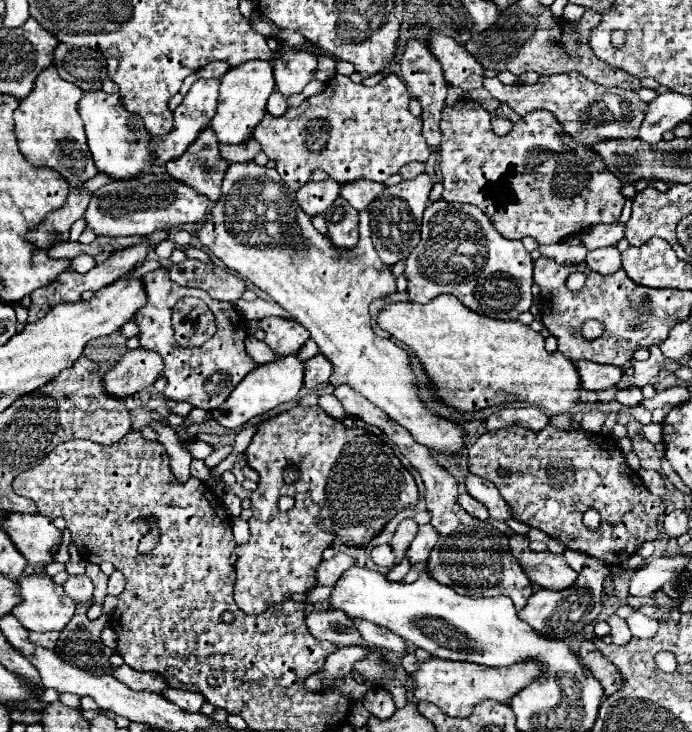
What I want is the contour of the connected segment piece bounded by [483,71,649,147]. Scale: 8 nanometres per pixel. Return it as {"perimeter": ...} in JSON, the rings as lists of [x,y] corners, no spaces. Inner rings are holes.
{"perimeter":[[[571,71],[571,73],[561,73],[561,75],[543,75],[535,85],[503,85],[497,77],[485,79],[483,87],[499,101],[507,101],[509,107],[525,115],[535,109],[547,109],[553,113],[559,123],[563,123],[563,129],[579,143],[585,143],[591,147],[599,139],[617,139],[617,137],[637,137],[639,125],[647,115],[649,103],[641,101],[637,91],[623,89],[623,87],[605,87],[599,85],[585,75]],[[587,105],[587,107],[585,107]]]}

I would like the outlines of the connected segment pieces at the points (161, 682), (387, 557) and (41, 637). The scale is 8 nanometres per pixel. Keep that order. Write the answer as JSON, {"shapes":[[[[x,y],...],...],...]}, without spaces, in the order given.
{"shapes":[[[[121,665],[115,669],[115,677],[125,683],[127,687],[135,689],[135,691],[155,691],[155,693],[163,693],[165,689],[169,689],[167,679],[159,673],[153,671],[137,671],[131,669],[129,665]]],[[[379,545],[373,549],[373,561],[379,565],[379,567],[395,567],[395,553],[393,553],[393,547],[391,545]]],[[[29,633],[29,637],[31,637],[31,643],[39,647],[47,647],[47,649],[53,649],[59,639],[57,633]]]]}

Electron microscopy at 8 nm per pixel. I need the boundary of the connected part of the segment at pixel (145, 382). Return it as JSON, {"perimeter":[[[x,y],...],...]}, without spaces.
{"perimeter":[[[143,347],[127,351],[103,377],[109,395],[127,397],[151,387],[163,373],[163,357]]]}

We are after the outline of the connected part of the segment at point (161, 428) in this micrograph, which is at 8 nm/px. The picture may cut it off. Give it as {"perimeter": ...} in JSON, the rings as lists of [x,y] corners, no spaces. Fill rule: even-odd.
{"perimeter":[[[155,425],[155,431],[159,435],[159,443],[165,447],[169,461],[171,461],[171,473],[175,475],[175,479],[179,483],[189,481],[189,463],[191,463],[191,453],[185,447],[185,443],[181,443],[181,437],[167,425]]]}

